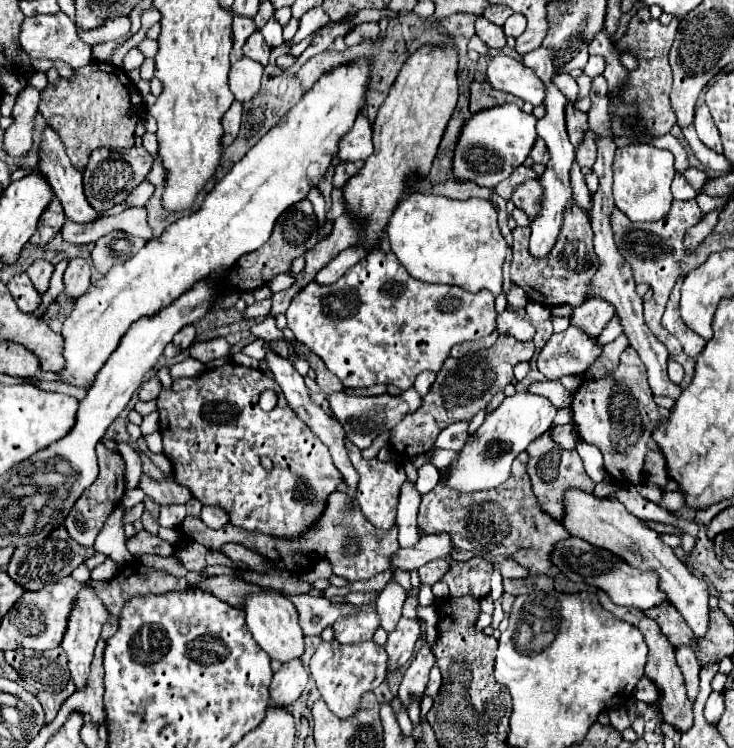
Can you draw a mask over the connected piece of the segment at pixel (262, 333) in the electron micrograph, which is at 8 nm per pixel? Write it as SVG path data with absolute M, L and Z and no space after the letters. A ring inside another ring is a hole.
M270 314L266 316L264 321L257 324L257 326L252 325L250 327L250 332L254 336L263 339L264 341L270 341L274 339L287 340L283 332L277 328L276 319Z

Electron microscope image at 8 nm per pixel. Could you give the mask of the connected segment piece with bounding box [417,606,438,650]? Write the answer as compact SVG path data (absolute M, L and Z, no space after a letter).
M418 606L417 616L422 619L426 625L427 644L432 650L434 641L437 637L436 624L438 622L438 611L433 606Z

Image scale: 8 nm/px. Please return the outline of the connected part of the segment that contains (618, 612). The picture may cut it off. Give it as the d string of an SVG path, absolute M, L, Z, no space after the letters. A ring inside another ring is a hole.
M598 590L596 592L598 598L600 598L600 604L610 610L614 616L638 626L646 638L646 644L650 648L648 652L648 664L646 664L646 676L654 682L654 686L658 688L660 692L660 710L662 710L662 716L668 724L672 724L676 730L684 732L686 728L690 728L690 720L692 720L692 704L686 696L686 688L682 684L682 672L676 668L676 660L674 660L674 646L668 642L666 636L662 636L662 630L658 624L654 624L652 618L648 618L642 610L634 610L634 608L622 608L622 606L616 606L612 604L612 600L606 596L606 592Z

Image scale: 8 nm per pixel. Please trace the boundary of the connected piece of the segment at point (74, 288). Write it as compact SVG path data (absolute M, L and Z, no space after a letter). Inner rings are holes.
M72 258L64 272L64 292L70 298L80 298L90 286L90 264L84 258Z

